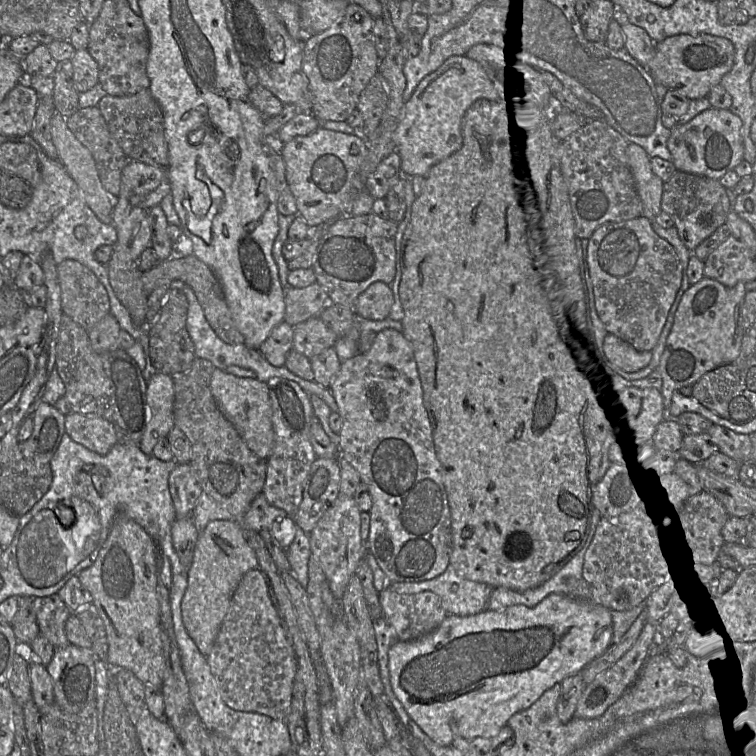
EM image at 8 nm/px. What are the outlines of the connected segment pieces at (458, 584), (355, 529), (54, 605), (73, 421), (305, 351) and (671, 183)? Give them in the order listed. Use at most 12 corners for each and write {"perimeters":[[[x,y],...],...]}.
{"perimeters":[[[450,564],[422,582],[388,583],[399,594],[430,591],[449,615],[487,609],[491,586],[466,580]],[[339,494],[309,534],[342,600],[366,554],[353,497]],[[57,594],[33,598],[39,635],[69,645],[71,612]],[[65,416],[65,433],[106,455],[118,442],[114,426],[99,416]],[[319,316],[293,328],[293,349],[308,359],[338,339]],[[676,170],[661,210],[692,252],[726,223],[719,180]]]}

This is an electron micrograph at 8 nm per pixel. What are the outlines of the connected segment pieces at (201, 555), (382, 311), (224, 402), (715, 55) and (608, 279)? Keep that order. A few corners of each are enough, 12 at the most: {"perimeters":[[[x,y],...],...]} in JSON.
{"perimeters":[[[244,529],[200,531],[181,601],[199,651],[213,649],[232,596],[258,568]],[[372,283],[355,301],[354,311],[384,320],[394,303],[391,286]],[[215,368],[210,390],[248,448],[274,446],[267,383]],[[679,34],[656,43],[657,85],[706,98],[734,63],[726,38]],[[640,216],[607,222],[586,263],[602,329],[652,351],[682,282]]]}

